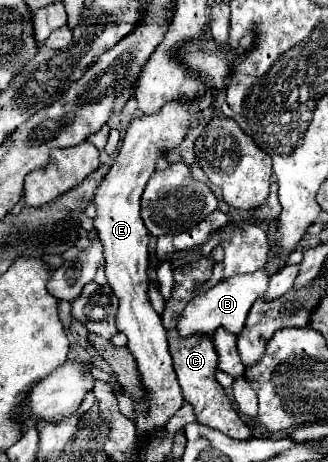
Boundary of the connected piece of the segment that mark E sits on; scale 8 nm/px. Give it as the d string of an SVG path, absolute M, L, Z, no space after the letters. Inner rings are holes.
M204 92L194 100L174 100L162 106L156 114L146 114L142 118L134 118L126 130L124 142L114 158L112 168L104 176L98 192L94 196L96 204L96 218L94 228L104 244L104 258L106 258L106 278L120 300L116 324L118 330L128 336L127 346L138 362L138 372L144 380L144 388L148 388L148 396L142 404L134 404L136 408L136 422L140 440L144 440L148 430L158 426L166 426L170 416L174 416L180 406L184 404L180 384L176 380L172 368L172 356L166 342L166 328L162 326L160 316L154 312L148 300L148 230L140 218L140 196L144 192L146 182L156 170L156 160L162 154L178 148L188 132L190 122L206 108L212 106L212 92Z

